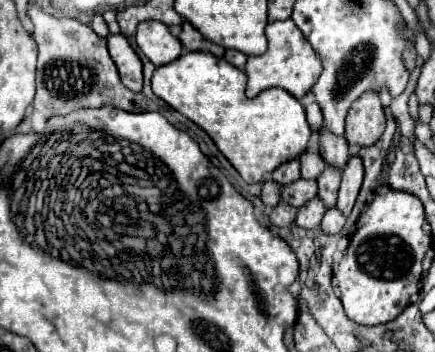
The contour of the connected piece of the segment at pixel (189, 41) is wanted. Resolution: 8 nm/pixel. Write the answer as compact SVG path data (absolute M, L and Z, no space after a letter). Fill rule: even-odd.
M182 22L182 30L180 30L180 36L178 40L182 42L182 46L186 50L206 50L206 52L212 52L216 56L224 56L224 48L214 44L214 42L208 42L190 22Z

